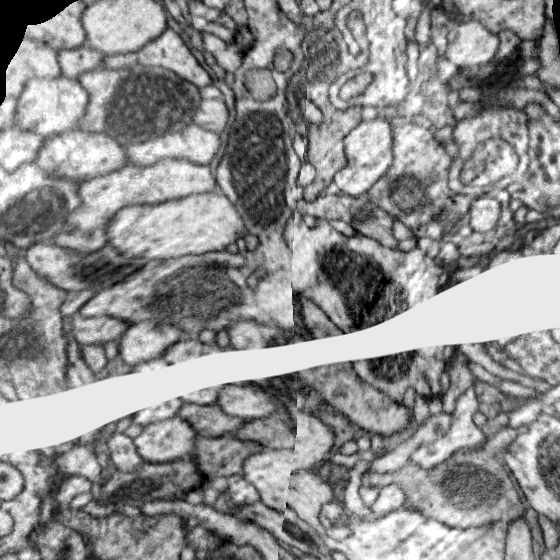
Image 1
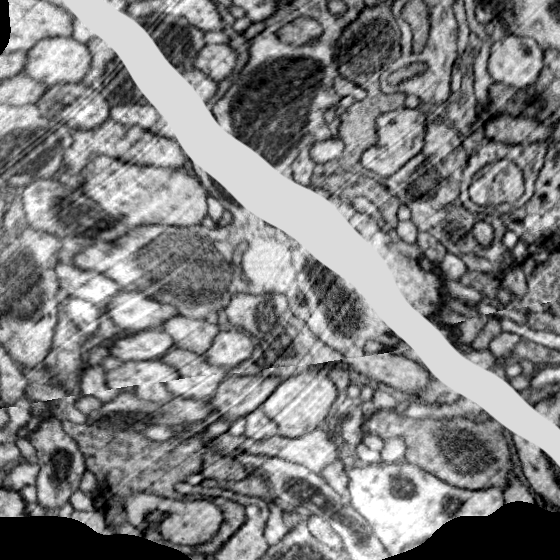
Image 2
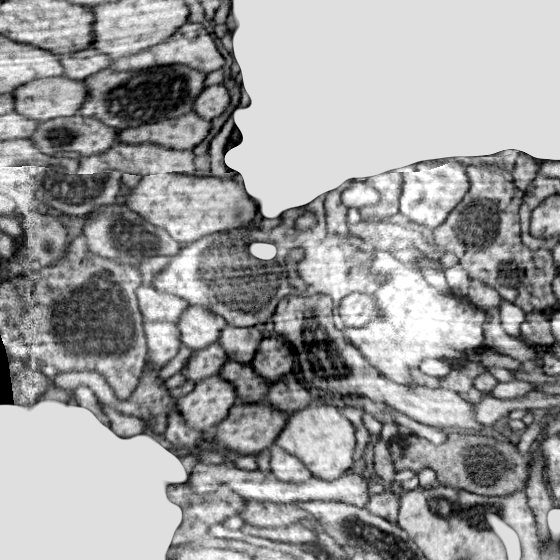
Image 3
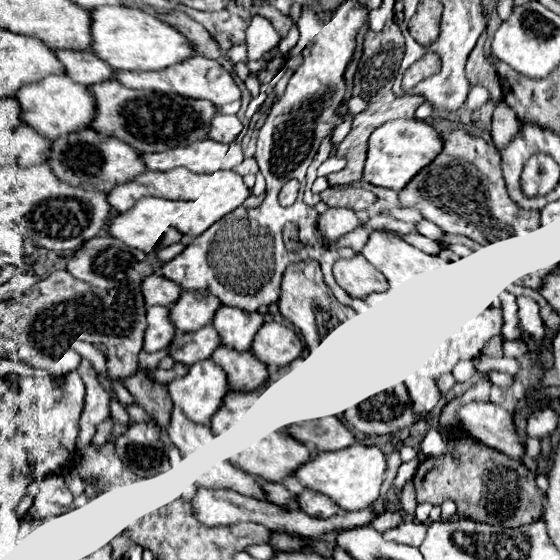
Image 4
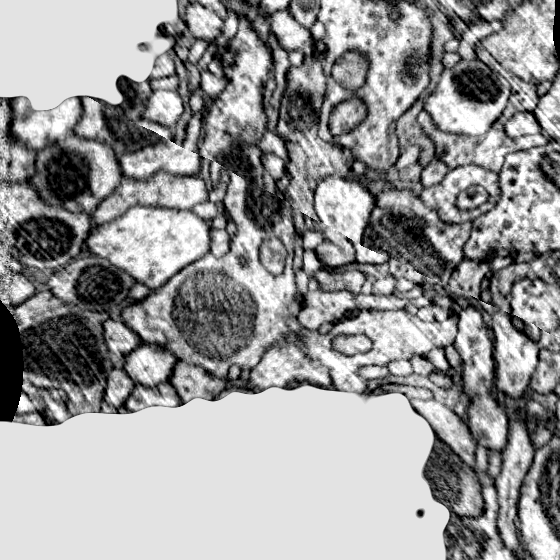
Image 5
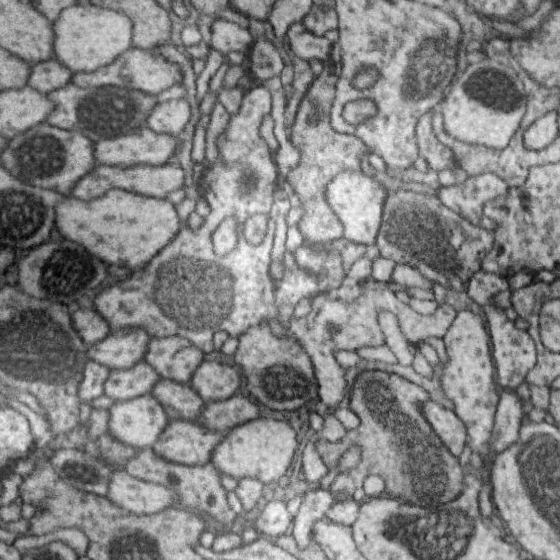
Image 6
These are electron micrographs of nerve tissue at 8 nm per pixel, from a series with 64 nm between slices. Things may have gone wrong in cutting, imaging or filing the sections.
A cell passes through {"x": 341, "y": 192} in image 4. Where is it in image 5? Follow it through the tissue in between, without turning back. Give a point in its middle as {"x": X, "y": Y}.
{"x": 354, "y": 280}

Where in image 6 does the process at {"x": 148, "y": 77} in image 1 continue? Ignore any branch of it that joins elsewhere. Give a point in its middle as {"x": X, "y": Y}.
{"x": 101, "y": 113}

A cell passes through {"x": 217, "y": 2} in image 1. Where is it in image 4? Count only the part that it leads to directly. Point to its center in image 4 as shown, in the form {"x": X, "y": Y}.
{"x": 261, "y": 38}

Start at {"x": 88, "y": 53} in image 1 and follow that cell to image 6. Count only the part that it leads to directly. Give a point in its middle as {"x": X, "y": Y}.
{"x": 49, "y": 75}

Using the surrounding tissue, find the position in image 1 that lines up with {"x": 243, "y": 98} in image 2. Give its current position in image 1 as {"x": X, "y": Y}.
{"x": 236, "y": 154}

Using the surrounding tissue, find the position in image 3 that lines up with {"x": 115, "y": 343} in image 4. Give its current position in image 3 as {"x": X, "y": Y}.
{"x": 114, "y": 371}

